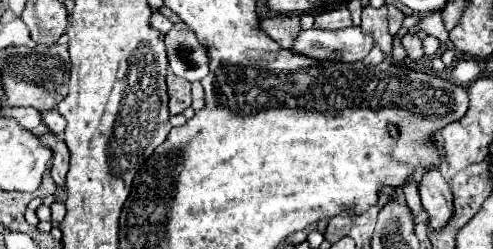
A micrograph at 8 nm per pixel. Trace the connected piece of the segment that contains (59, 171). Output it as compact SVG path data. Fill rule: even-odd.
M50 130L40 134L38 138L40 138L40 142L44 142L44 146L48 146L52 150L50 174L52 174L56 186L64 188L64 178L66 178L66 172L68 172L68 158L70 158L66 144L56 134L52 134Z

